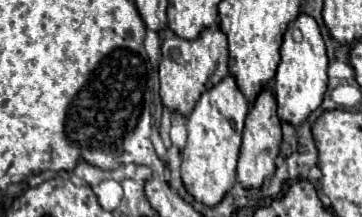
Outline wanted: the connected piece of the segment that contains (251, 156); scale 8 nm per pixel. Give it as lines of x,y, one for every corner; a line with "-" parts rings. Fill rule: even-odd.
266,88
260,92
254,106
246,114
242,148
240,148
238,168
236,168
236,178
242,184
242,188
246,188
246,190
260,188
266,180
272,178
272,174
276,172
276,158
278,158
280,142
282,142
282,130
280,130
280,120
276,116
276,100
270,94
270,90

